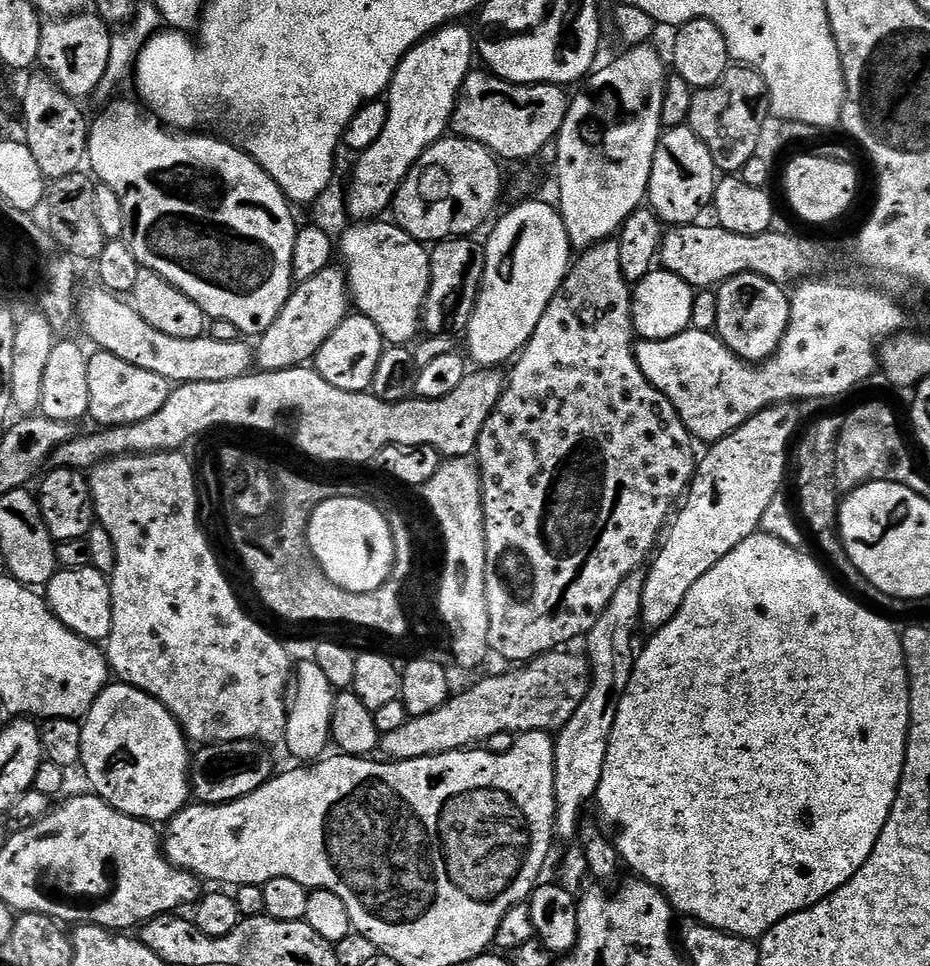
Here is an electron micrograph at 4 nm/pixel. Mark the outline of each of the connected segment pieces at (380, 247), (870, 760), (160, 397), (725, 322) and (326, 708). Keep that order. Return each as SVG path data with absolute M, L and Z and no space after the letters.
M356 222L351 225L353 228L346 229L344 237L338 240L338 256L345 260L348 290L355 311L370 318L389 345L408 346L422 332L432 258L429 249L406 234L399 224L376 223L380 222Z
M759 531L746 538L746 542L738 542L726 558L694 582L678 614L666 626L655 629L649 635L652 637L648 645L637 655L630 686L626 686L614 718L606 766L602 766L602 782L594 797L601 814L616 827L614 843L621 861L627 867L629 864L639 879L660 889L677 913L685 912L707 928L717 928L753 942L790 914L813 908L858 874L890 818L896 797L892 784L900 784L908 749L912 707L901 633L898 628L896 632L886 617L851 600L849 593L843 587L840 589L820 569L819 562L806 553Z
M99 350L89 355L86 375L90 381L88 416L96 419L97 425L105 428L137 424L142 422L142 418L150 418L150 414L158 414L173 389L169 380L162 378L162 374L130 366L130 362L122 362L122 358L114 358L114 354Z
M742 273L719 285L716 296L717 322L714 331L720 341L735 356L749 362L759 362L773 356L790 322L792 305L789 293L781 285L756 273Z
M308 658L295 665L294 668L294 691L286 704L286 730L282 741L283 747L288 747L288 752L292 756L297 756L297 761L312 762L325 755L324 747L330 744L332 734L332 711L336 708L337 693L334 691L330 678L322 674L322 666L314 658Z

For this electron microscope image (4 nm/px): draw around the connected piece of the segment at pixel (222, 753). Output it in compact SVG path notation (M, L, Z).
M235 740L197 747L190 760L190 792L195 803L225 804L246 798L246 794L254 794L258 786L274 775L268 752L269 749L259 740Z

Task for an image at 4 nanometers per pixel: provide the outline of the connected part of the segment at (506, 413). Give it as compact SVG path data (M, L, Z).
M609 238L607 240L600 240L598 243L592 245L592 247L583 249L583 251L575 257L568 276L562 282L562 286L558 286L558 294L554 294L550 306L546 306L546 314L542 314L542 318L538 318L538 326L530 338L530 342L525 346L524 351L521 352L519 356L515 357L514 363L511 365L511 368L513 367L512 373L509 371L506 376L504 393L502 393L498 398L498 402L494 406L490 418L486 418L486 426L482 426L482 434L476 443L476 451L474 455L477 464L480 466L482 494L484 495L484 529L486 530L486 602L488 603L488 613L490 614L490 638L488 639L488 647L493 653L495 653L495 655L497 652L497 654L504 660L520 660L516 662L535 660L537 656L543 656L546 652L560 650L565 646L571 645L568 643L570 643L571 640L578 639L579 636L580 639L587 637L588 631L594 626L594 622L598 622L602 610L606 610L610 598L614 598L614 590L618 590L618 586L622 586L622 582L625 578L631 576L633 572L637 571L637 569L639 569L641 565L643 565L645 561L653 555L654 549L657 547L658 541L661 539L662 533L665 531L666 525L669 523L670 517L673 515L678 501L685 495L685 493L687 493L688 486L692 482L692 477L696 474L698 451L696 452L695 446L697 447L697 445L694 443L693 436L686 430L686 426L682 422L678 410L674 410L674 406L671 402L669 402L668 399L663 396L663 394L660 393L652 383L650 383L650 381L648 381L646 374L642 374L642 370L636 361L634 329L632 326L632 290L633 285L629 284L628 280L622 274L622 266L618 262L618 239Z

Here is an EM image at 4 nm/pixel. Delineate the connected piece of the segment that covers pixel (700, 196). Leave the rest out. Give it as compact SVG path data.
M664 128L654 150L647 207L653 208L665 225L695 224L701 219L699 216L703 214L704 207L715 201L717 179L714 158L710 158L710 150L706 150L702 138L698 138L692 128Z

